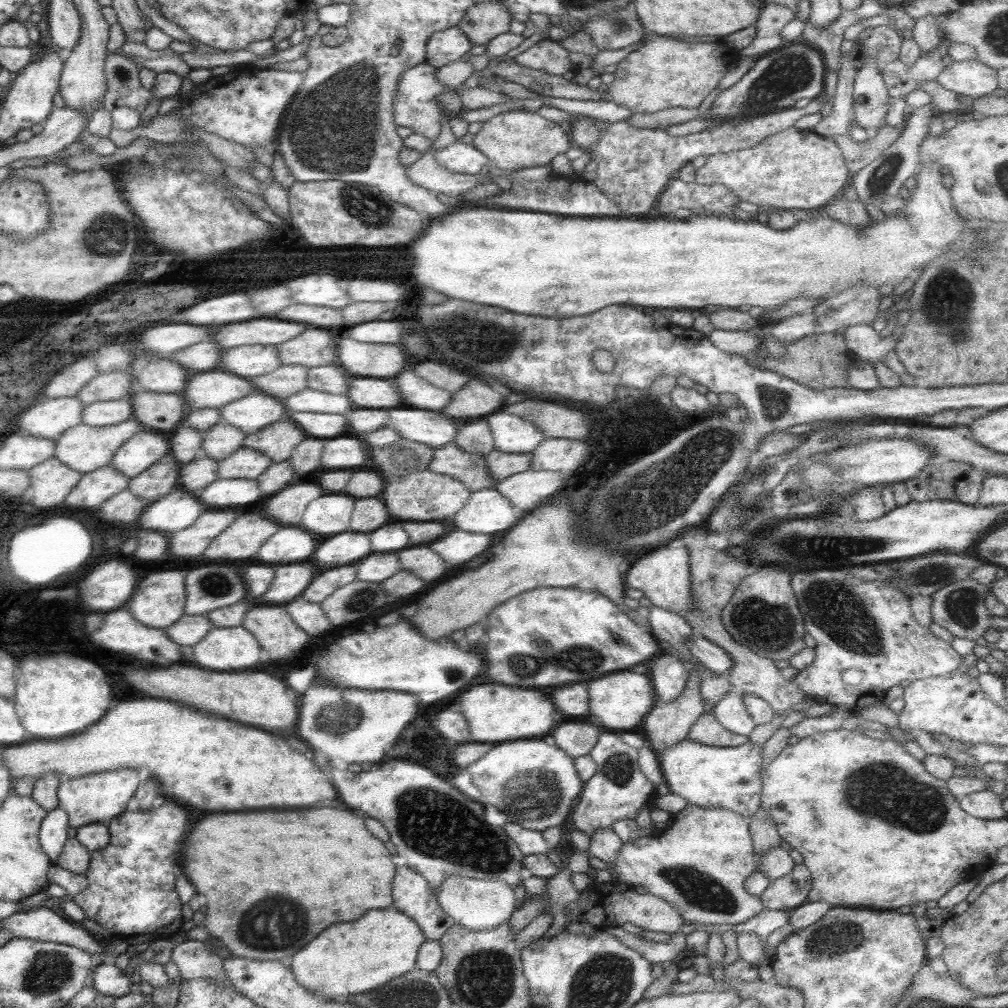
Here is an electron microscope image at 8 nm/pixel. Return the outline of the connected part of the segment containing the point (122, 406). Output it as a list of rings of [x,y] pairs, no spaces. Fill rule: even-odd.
[[[129,395],[107,402],[93,402],[83,406],[80,423],[92,428],[112,426],[131,418],[131,404]]]

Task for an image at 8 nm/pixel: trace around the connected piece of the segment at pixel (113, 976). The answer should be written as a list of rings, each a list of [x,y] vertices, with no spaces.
[[[99,963],[97,967],[92,967],[92,970],[93,972],[89,974],[91,978],[88,980],[88,985],[92,986],[98,995],[119,998],[119,996],[134,992],[133,987],[137,986],[137,984],[132,984],[128,971],[123,973],[123,970],[113,964]]]

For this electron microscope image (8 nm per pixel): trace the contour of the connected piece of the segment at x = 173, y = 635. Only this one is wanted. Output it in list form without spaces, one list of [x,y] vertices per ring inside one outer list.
[[[183,613],[173,624],[164,629],[167,637],[179,646],[193,646],[212,629],[206,615],[186,615]]]

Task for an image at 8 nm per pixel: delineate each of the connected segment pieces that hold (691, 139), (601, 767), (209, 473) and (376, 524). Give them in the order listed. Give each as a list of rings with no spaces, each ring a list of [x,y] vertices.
[[[819,93],[802,108],[773,110],[739,122],[723,121],[709,129],[683,136],[671,136],[665,129],[635,128],[627,119],[603,127],[599,140],[591,146],[590,160],[597,164],[592,184],[604,194],[622,214],[643,214],[656,205],[659,193],[676,176],[677,170],[696,156],[739,150],[761,142],[761,139],[793,126],[805,114],[819,113],[825,94]]]
[[[607,732],[599,734],[588,755],[594,762],[594,773],[582,783],[579,800],[570,810],[571,828],[591,838],[597,828],[610,828],[615,820],[621,818],[635,818],[643,806],[650,806],[650,809],[655,807],[653,784],[645,778],[637,765],[637,751],[623,743],[621,737]]]
[[[202,454],[191,462],[183,463],[177,478],[177,488],[192,495],[201,494],[201,490],[217,480],[217,461]]]
[[[365,498],[353,502],[351,510],[351,520],[349,520],[349,530],[355,530],[359,533],[371,533],[371,530],[381,528],[387,524],[391,518],[385,510],[383,502],[377,498]]]

